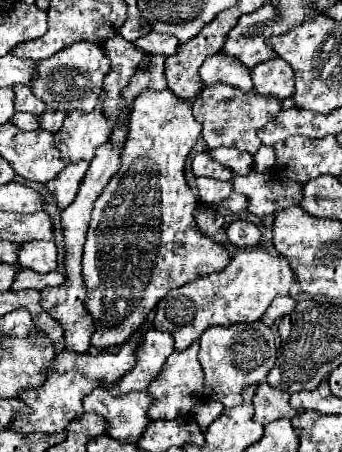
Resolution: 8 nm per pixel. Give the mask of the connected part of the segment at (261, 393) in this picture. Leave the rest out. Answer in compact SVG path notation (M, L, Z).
M260 383L256 395L254 395L254 419L256 423L272 423L276 419L288 417L292 419L294 415L298 415L300 411L292 409L288 403L290 395L286 391L274 389L268 383Z

